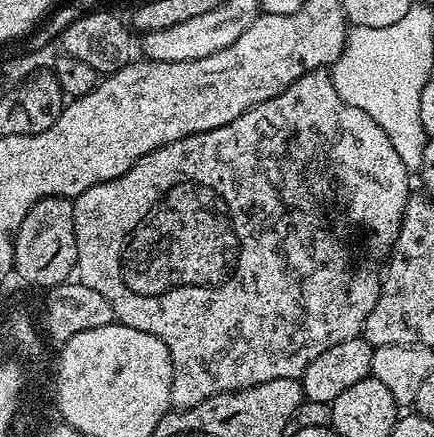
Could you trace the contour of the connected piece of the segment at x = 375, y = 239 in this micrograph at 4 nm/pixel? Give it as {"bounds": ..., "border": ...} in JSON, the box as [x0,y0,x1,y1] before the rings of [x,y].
{"bounds":[73,69,411,410],"border":[[[317,69],[314,73],[308,73],[299,79],[295,79],[295,83],[291,83],[291,87],[287,87],[279,95],[275,95],[255,107],[251,107],[243,115],[239,115],[239,119],[231,119],[231,123],[227,123],[223,127],[215,127],[211,131],[187,135],[175,143],[167,143],[163,147],[143,155],[143,159],[136,161],[123,175],[119,175],[107,183],[99,183],[95,187],[80,193],[73,201],[75,239],[77,240],[75,273],[81,284],[91,287],[91,291],[99,291],[99,295],[103,295],[103,299],[107,299],[107,303],[111,303],[113,316],[120,324],[127,327],[135,327],[135,331],[147,331],[151,335],[163,339],[173,364],[171,406],[174,410],[190,409],[220,393],[234,393],[240,389],[255,387],[259,383],[267,383],[271,379],[287,379],[288,377],[299,379],[307,371],[311,359],[315,359],[318,355],[323,355],[323,351],[327,351],[327,347],[335,347],[335,343],[343,343],[343,339],[362,336],[367,315],[371,315],[371,307],[375,307],[375,299],[379,299],[382,279],[382,274],[378,272],[379,265],[376,265],[373,261],[361,261],[354,269],[349,269],[349,261],[345,258],[345,249],[337,242],[336,233],[349,233],[352,229],[361,229],[361,237],[365,240],[367,252],[381,253],[381,255],[388,254],[393,247],[394,239],[399,233],[401,219],[405,214],[405,205],[409,202],[411,196],[409,177],[411,177],[410,170],[405,168],[403,159],[399,159],[399,151],[395,151],[395,147],[391,143],[391,139],[387,139],[383,127],[379,127],[379,123],[375,123],[375,119],[371,119],[371,115],[367,115],[367,111],[359,111],[359,107],[351,107],[351,103],[343,100],[339,95],[339,91],[335,91],[332,76],[325,69]]]}

